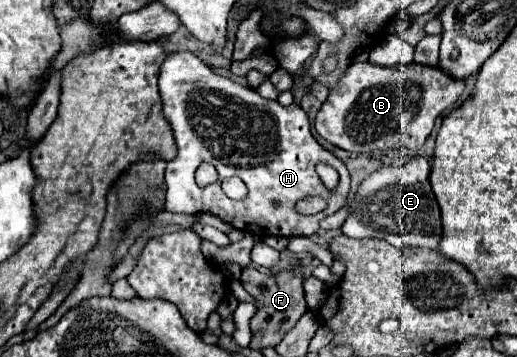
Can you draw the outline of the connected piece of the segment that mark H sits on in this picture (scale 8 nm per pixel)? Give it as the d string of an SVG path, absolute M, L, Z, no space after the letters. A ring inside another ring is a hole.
M188 51L166 55L160 67L158 87L162 111L176 141L176 157L170 159L166 167L166 211L180 215L212 213L232 227L250 231L258 237L310 237L318 231L318 223L324 217L346 205L350 189L348 169L312 137L308 115L298 105L282 107L278 101L264 99L254 89L216 75L204 61ZM200 163L212 163L218 171L218 181L204 189L194 181L194 171ZM318 163L326 163L338 171L340 183L336 191L328 191L322 185L316 173ZM234 175L248 187L248 195L240 201L226 199L220 189L222 179ZM312 195L322 197L326 209L316 215L298 213L296 203ZM274 201L280 205L274 207Z

